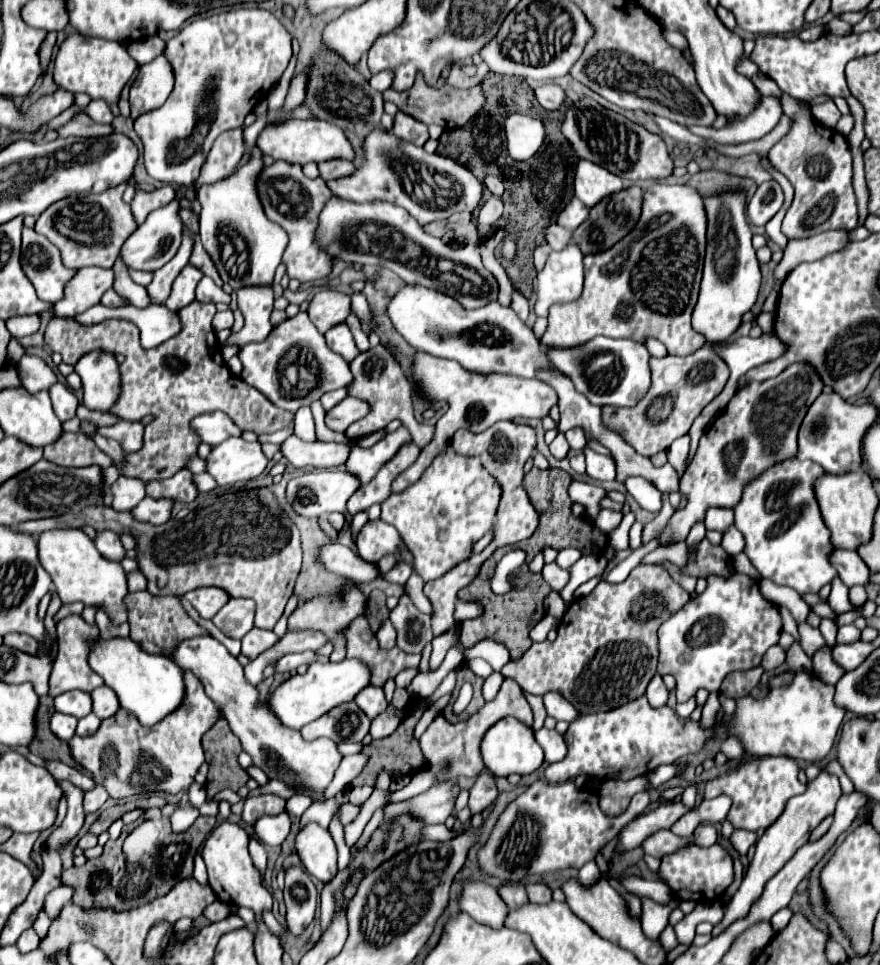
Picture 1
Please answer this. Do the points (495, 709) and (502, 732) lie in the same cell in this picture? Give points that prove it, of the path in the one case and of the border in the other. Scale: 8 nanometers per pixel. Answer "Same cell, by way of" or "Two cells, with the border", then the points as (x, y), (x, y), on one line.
Two cells, with the border (480, 749), (480, 742), (483, 741), (484, 734), (487, 734), (487, 731), (502, 718), (514, 717), (516, 720), (526, 724), (526, 726), (529, 726)

